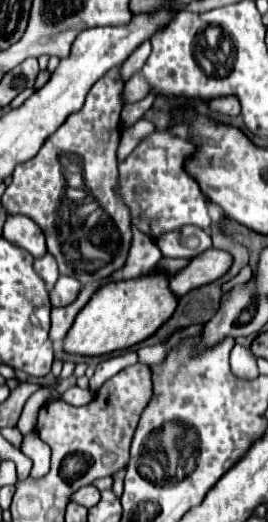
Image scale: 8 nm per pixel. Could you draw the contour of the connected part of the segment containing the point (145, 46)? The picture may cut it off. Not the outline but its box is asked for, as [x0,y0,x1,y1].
[121,41,151,79]

